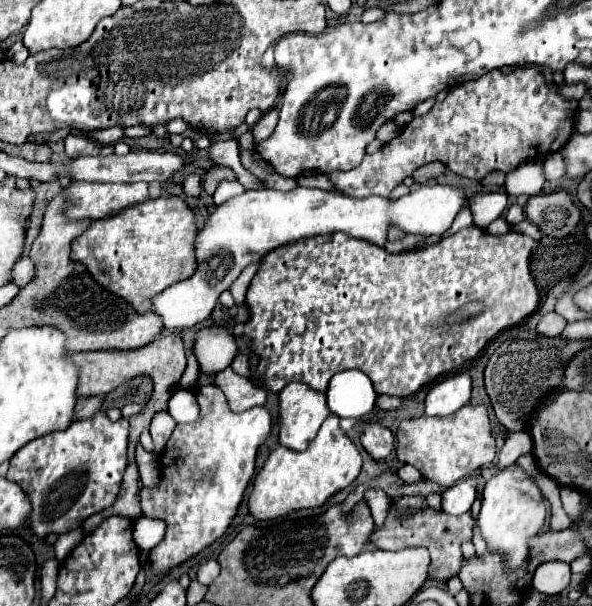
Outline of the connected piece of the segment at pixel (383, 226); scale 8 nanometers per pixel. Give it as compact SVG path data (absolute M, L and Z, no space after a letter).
M439 180L413 186L409 194L397 200L381 196L351 198L335 190L315 188L295 188L289 192L271 188L247 190L227 204L217 206L209 216L205 228L197 236L197 272L191 278L177 282L157 294L153 298L155 314L163 318L163 326L167 330L191 328L211 314L221 292L225 292L237 280L247 264L261 260L265 254L279 246L335 232L367 240L375 246L385 246L387 230L391 226L397 226L405 234L415 236L443 234L465 204L467 190L463 186Z

